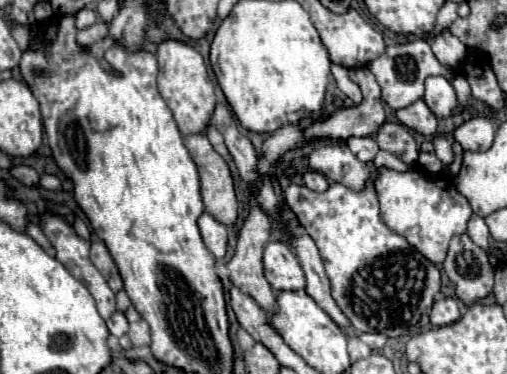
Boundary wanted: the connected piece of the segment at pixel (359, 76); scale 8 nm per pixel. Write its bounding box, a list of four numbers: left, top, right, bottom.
[305,69,385,139]

